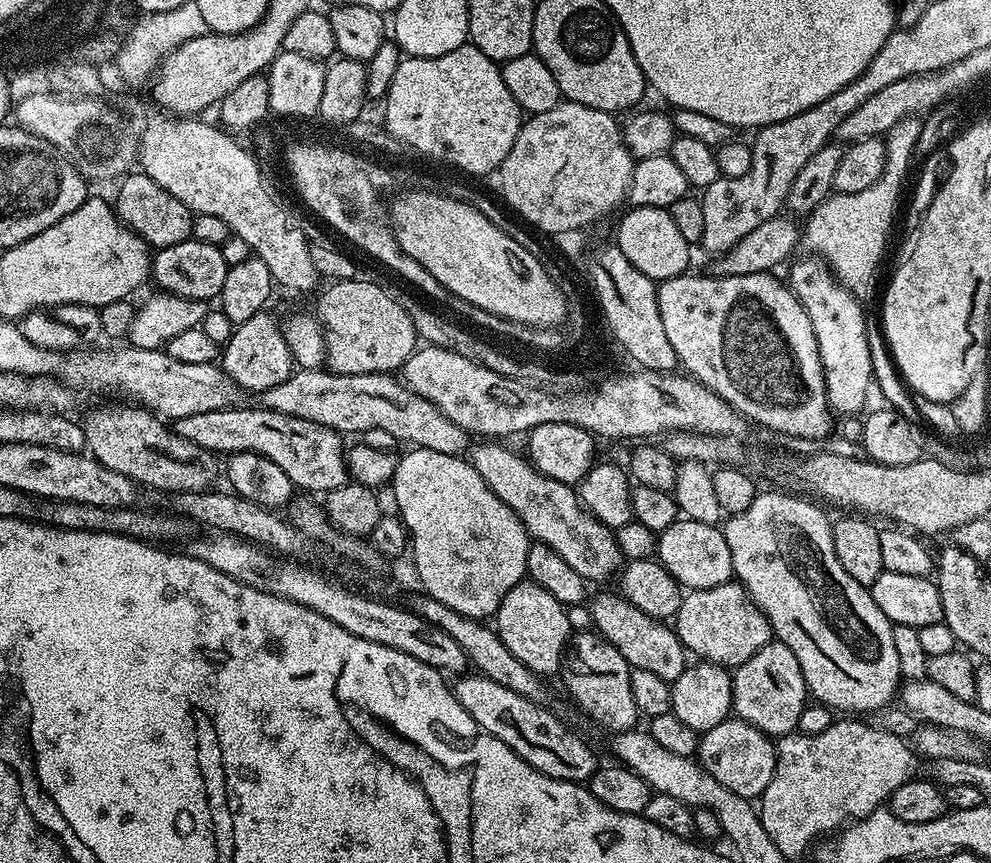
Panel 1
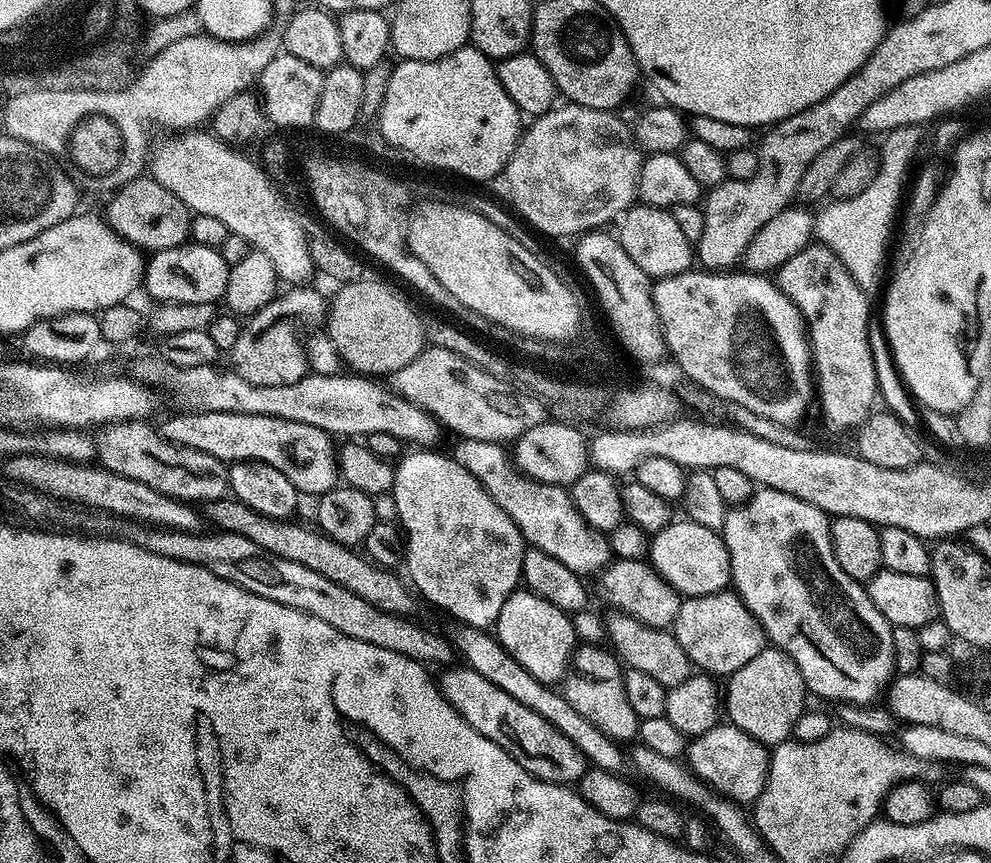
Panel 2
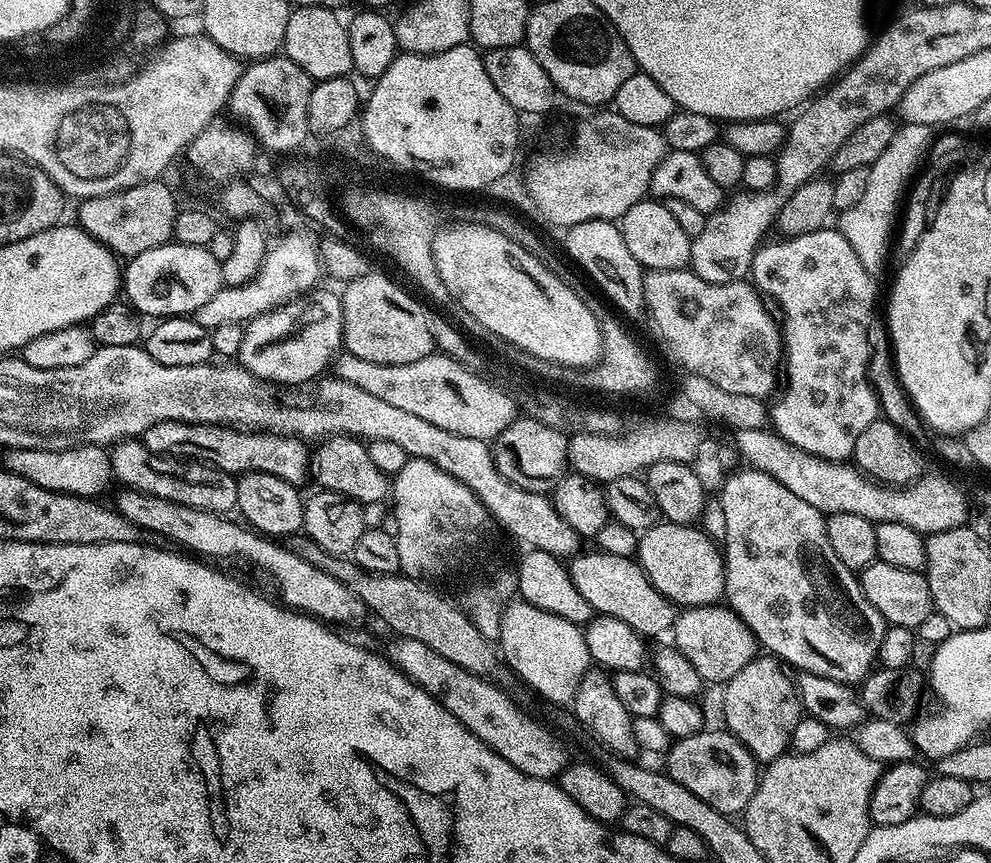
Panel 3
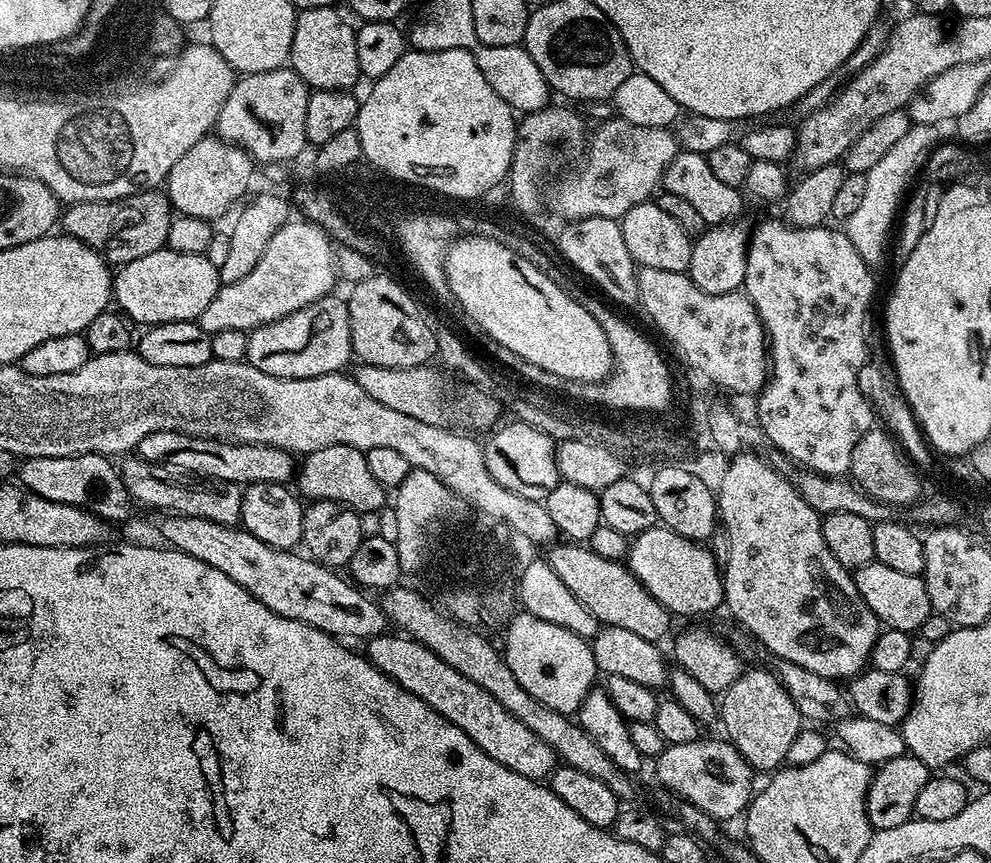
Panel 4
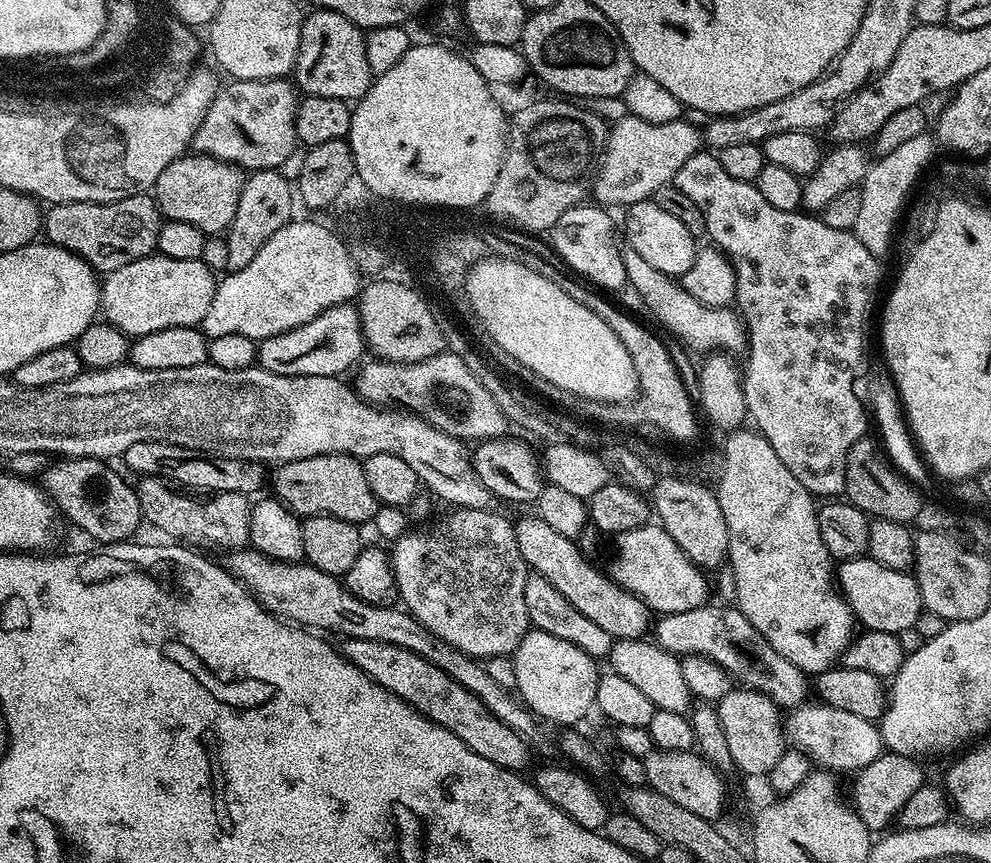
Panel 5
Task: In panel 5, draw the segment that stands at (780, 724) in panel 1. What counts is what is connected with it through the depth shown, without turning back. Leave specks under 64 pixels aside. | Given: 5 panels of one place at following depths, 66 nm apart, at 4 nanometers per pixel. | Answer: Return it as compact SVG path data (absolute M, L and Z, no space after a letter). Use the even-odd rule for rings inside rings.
M736 686L719 700L715 710L726 734L726 746L730 748L735 771L745 772L748 776L767 777L768 772L774 770L774 762L782 758L786 747L786 728L783 723L780 725L781 709L766 694Z

